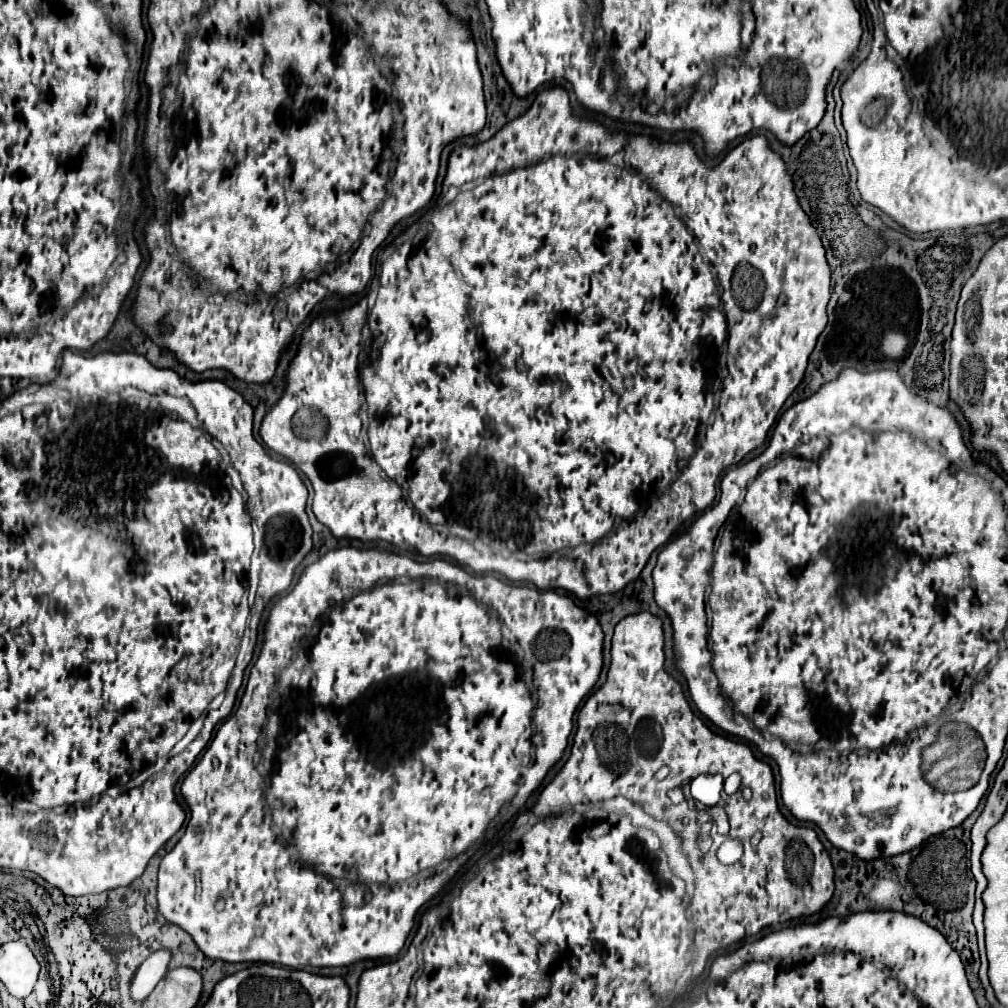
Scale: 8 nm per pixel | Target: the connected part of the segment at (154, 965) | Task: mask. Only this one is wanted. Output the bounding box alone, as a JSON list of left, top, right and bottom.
[131,947,171,1001]

